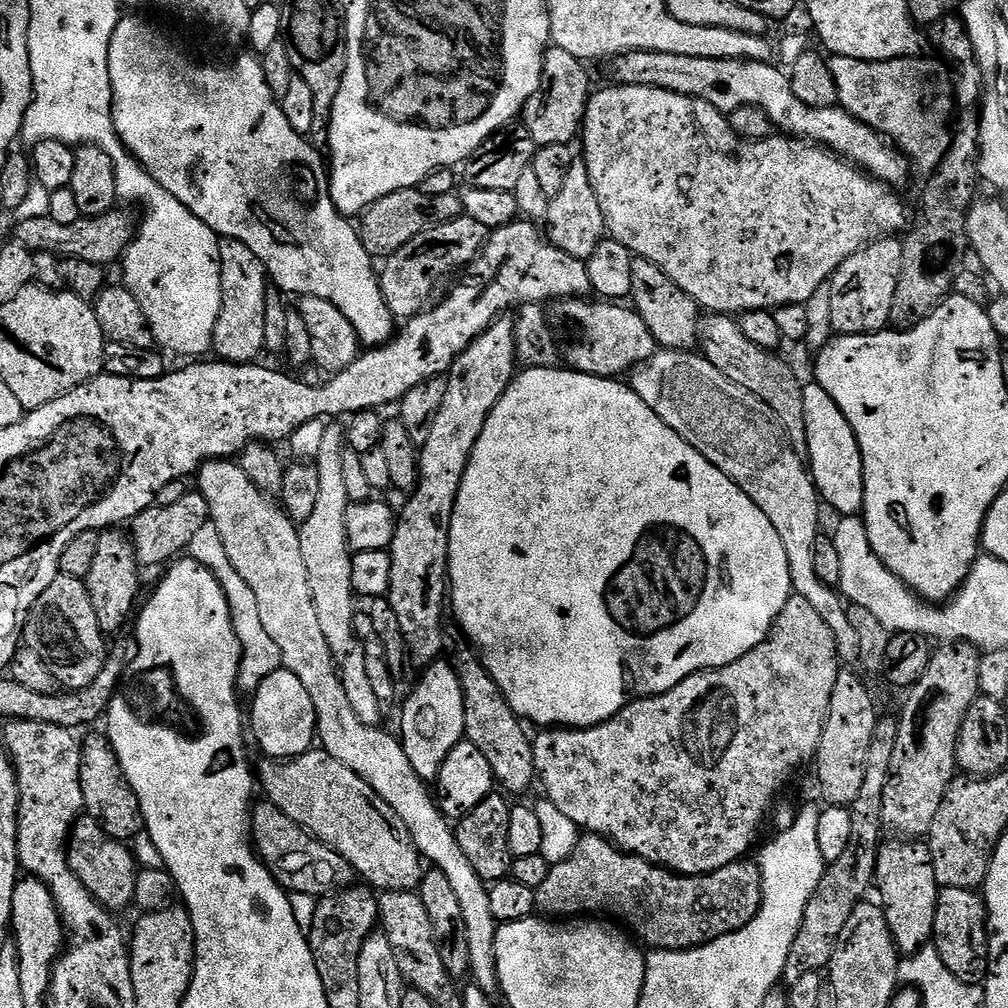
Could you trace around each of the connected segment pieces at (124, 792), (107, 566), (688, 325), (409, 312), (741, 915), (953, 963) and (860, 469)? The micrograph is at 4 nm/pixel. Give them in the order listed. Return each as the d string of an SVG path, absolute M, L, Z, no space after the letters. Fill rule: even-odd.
M107 735L83 737L80 746L80 781L82 782L82 798L84 812L93 816L110 834L110 838L132 842L140 832L145 831L142 806L118 762L118 754L114 754L114 746Z
M104 530L100 532L98 538L98 551L94 557L94 562L90 566L90 574L83 579L84 585L88 588L90 594L90 603L94 605L94 614L98 618L98 626L105 634L112 634L112 632L119 633L124 623L133 619L134 613L138 608L138 601L140 596L140 572L138 561L136 559L136 551L132 545L131 535L124 530Z
M633 259L630 300L635 312L642 318L642 322L646 322L650 334L654 334L656 343L661 349L673 348L683 352L697 347L702 319L700 305L696 304L694 298L690 298L690 294L686 294L677 284L670 282L667 274L658 270L654 262Z
M460 215L456 220L446 222L442 226L434 226L422 234L418 234L406 246L399 248L393 256L387 257L383 261L384 269L379 269L380 289L386 298L386 306L391 310L393 317L397 321L407 322L413 316L419 316L425 311L428 299L432 296L432 287L439 282L443 276L451 274L455 268L467 269L472 261L480 254L480 249L484 247L484 241L490 235L489 229L482 226L482 222L474 222L474 218Z
M591 834L581 835L580 841L574 846L574 850L570 854L570 858L566 858L562 862L552 865L550 874L546 874L546 882L542 882L542 886L535 888L536 890L536 907L545 917L548 918L584 918L587 912L601 912L604 916L613 916L637 941L645 940L649 945L649 949L655 950L665 948L666 950L682 950L683 948L700 948L704 944L709 944L714 938L725 936L731 932L742 930L742 926L746 926L758 914L760 904L764 900L764 887L762 886L762 874L760 873L759 863L753 862L751 859L735 860L730 866L722 866L722 870L714 870L709 876L677 876L675 872L660 868L657 864L646 862L641 856L630 856L627 852L620 851L611 840L602 836L593 836Z
M941 888L938 894L938 910L934 914L932 938L946 970L967 984L980 984L988 970L988 907L984 904L983 895L971 888Z
M815 382L804 384L802 407L806 409L806 463L817 494L841 517L861 515L864 511L864 463L858 438L854 438L846 414L838 410L834 398Z

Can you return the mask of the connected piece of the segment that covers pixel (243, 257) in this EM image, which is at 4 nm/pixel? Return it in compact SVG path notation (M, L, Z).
M237 240L220 241L220 273L222 274L222 310L212 335L212 352L229 364L251 364L261 359L266 338L266 290L270 281L262 262L246 246Z

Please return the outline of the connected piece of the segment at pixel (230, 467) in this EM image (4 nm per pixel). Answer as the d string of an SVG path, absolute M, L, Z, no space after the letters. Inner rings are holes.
M231 459L206 460L198 469L199 476L198 490L206 498L210 522L218 526L218 534L234 570L238 570L243 581L254 590L263 629L281 650L283 667L301 680L302 686L306 686L306 694L310 694L310 702L314 702L319 747L361 776L376 791L378 798L382 798L382 802L386 802L386 806L406 822L421 857L435 871L446 874L462 906L462 922L466 922L471 979L482 991L499 993L496 969L498 925L494 914L490 914L489 885L474 874L474 866L470 866L466 854L462 854L462 846L458 846L453 825L440 813L440 805L436 803L429 785L414 774L414 766L410 766L410 758L406 758L403 743L393 733L392 737L390 733L383 732L383 727L364 724L346 699L337 657L332 655L330 646L326 646L318 613L314 611L299 527L269 493L258 490L258 486L246 478L239 463Z

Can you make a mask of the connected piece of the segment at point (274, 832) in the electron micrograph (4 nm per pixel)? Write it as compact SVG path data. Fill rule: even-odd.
M271 801L257 803L252 812L252 839L257 856L270 870L272 877L288 893L306 893L317 898L344 891L356 880L353 868L332 847L326 846L304 827L278 810Z

